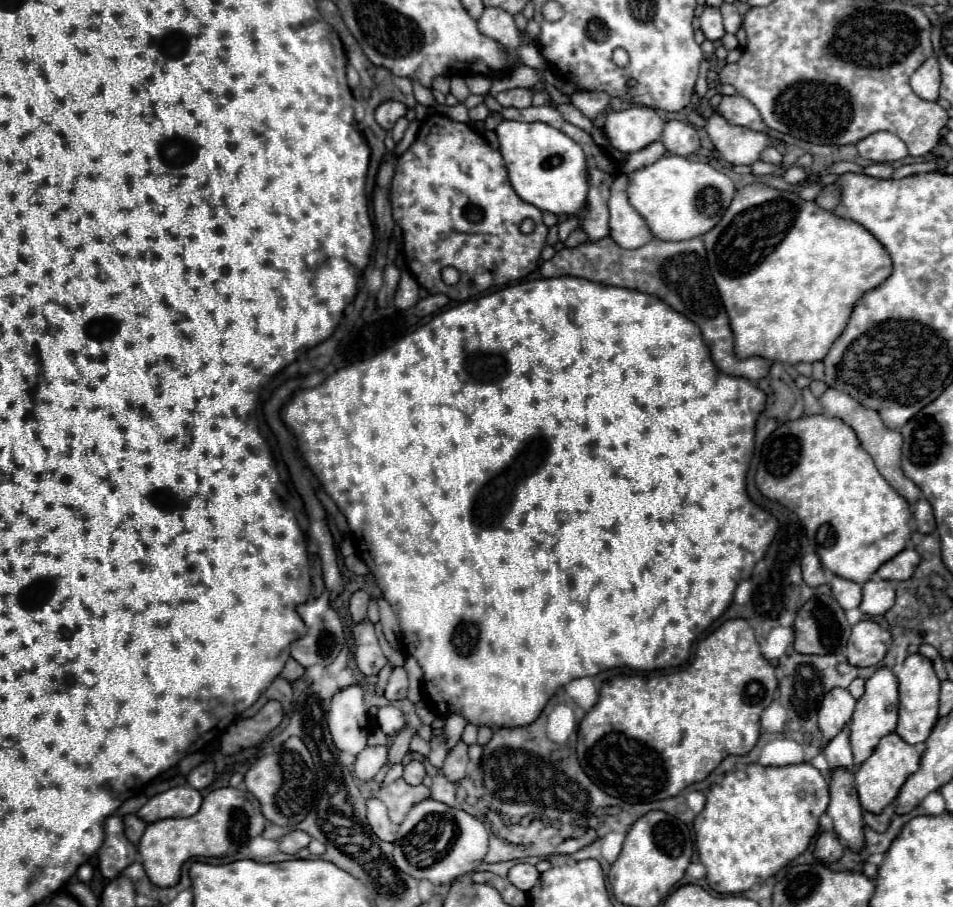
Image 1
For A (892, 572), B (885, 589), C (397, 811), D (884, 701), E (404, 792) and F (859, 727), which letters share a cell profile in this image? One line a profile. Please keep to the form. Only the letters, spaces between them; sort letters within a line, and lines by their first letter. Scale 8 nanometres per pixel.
A
B
C E
D F

